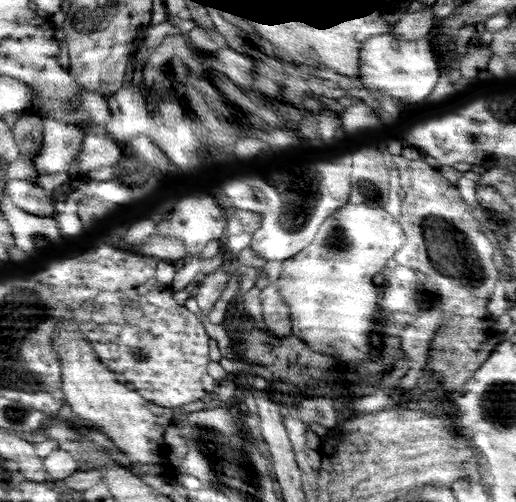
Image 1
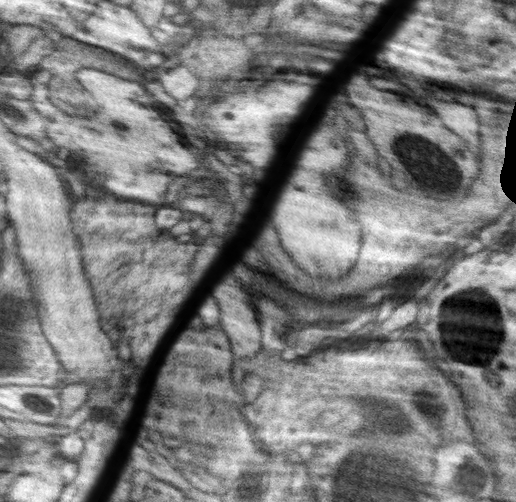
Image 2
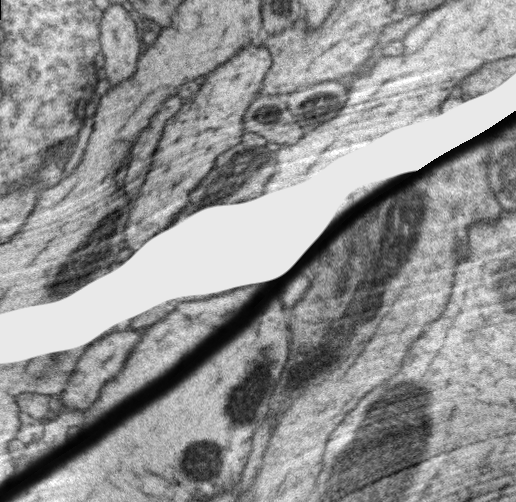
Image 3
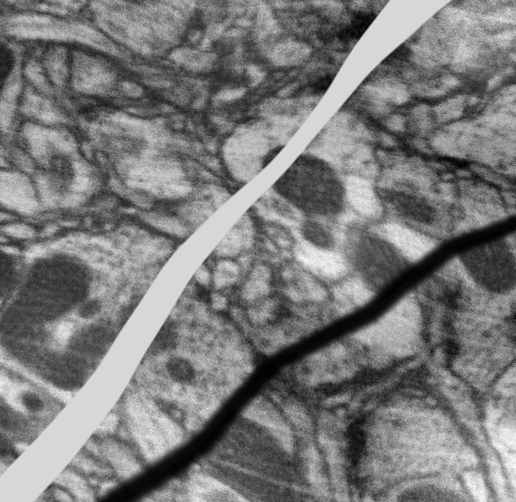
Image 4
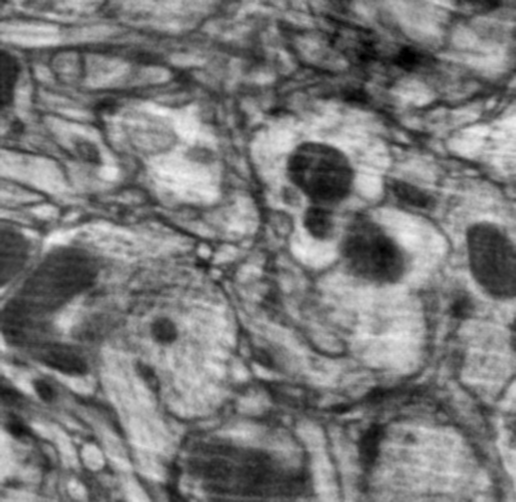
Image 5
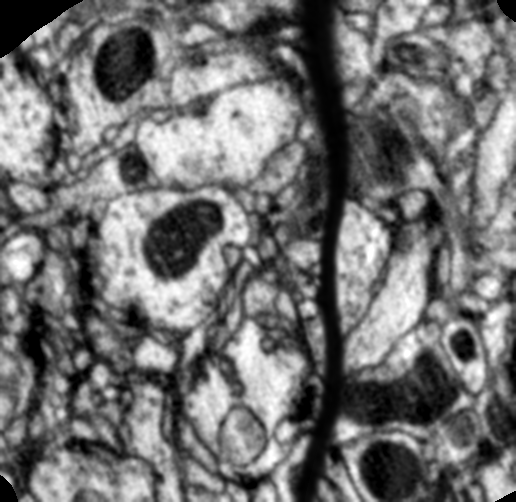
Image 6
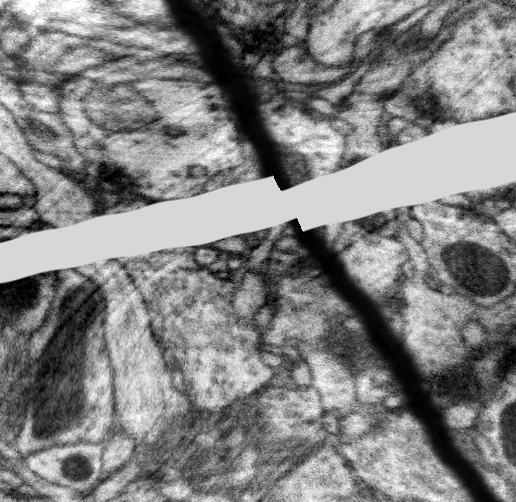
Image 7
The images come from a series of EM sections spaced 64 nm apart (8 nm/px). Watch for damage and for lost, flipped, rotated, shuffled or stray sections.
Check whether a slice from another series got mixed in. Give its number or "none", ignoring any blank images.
3

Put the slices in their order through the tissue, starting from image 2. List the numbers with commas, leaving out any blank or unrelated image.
2, 7, 6, 1, 5, 4

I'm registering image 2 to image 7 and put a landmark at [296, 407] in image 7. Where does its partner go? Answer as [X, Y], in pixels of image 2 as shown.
[205, 354]

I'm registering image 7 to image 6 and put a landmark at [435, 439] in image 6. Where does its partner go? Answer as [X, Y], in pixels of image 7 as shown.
[17, 360]

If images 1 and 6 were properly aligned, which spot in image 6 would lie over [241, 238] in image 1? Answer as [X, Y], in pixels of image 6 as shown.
[248, 254]

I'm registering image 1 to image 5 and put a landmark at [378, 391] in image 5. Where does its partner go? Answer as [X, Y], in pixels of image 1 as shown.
[326, 382]

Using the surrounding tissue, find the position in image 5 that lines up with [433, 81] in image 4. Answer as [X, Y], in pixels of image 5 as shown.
[455, 85]

